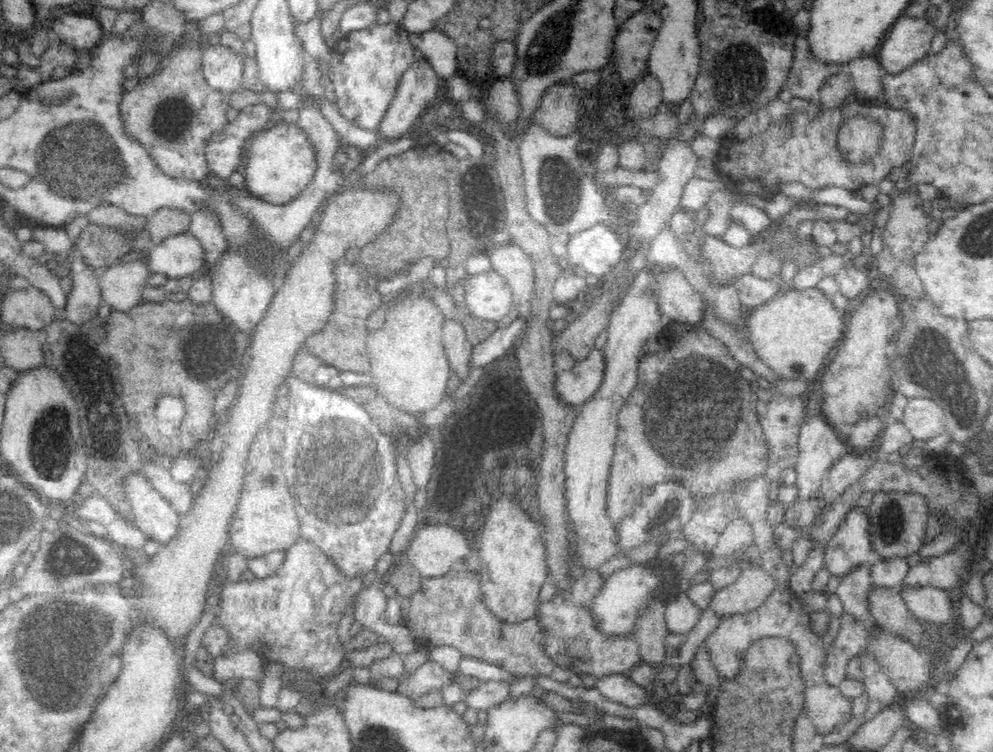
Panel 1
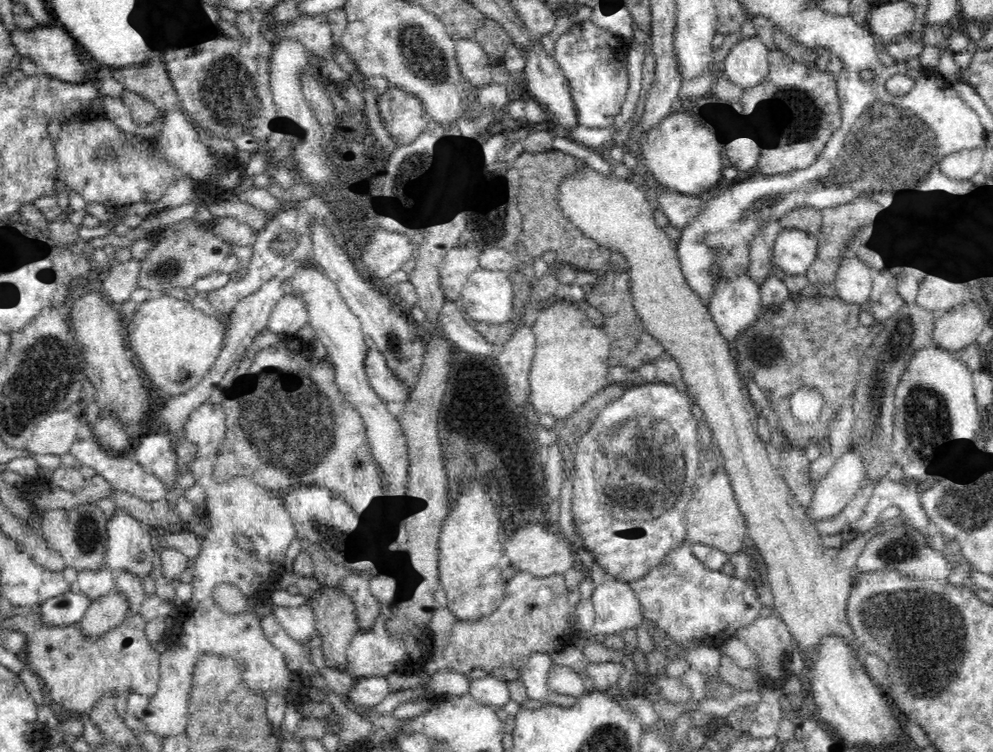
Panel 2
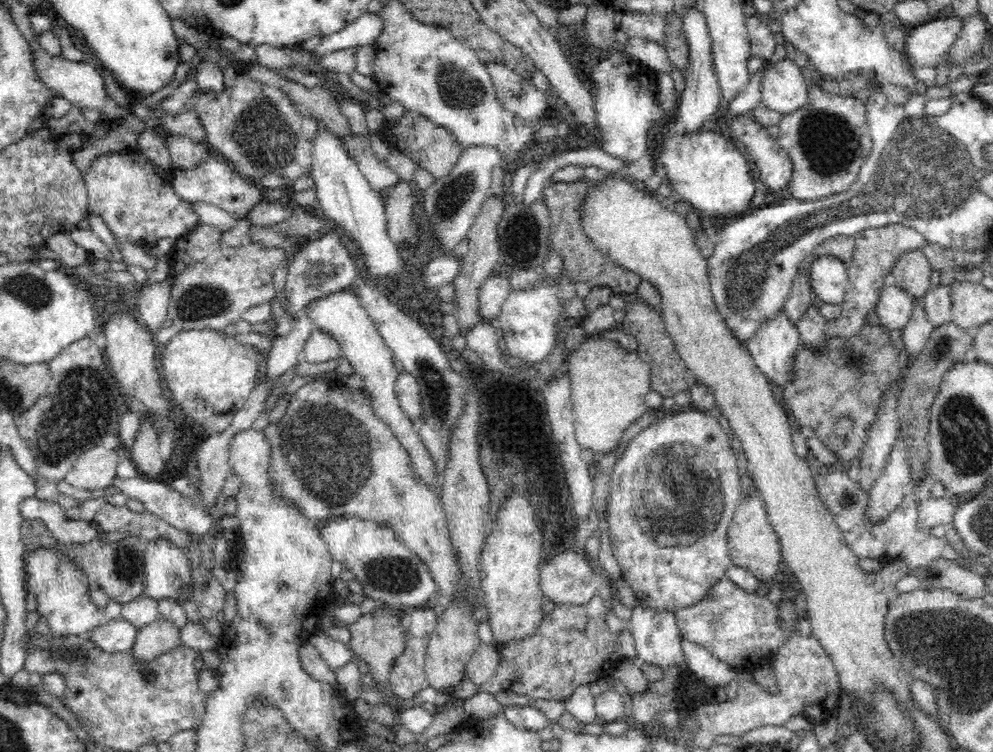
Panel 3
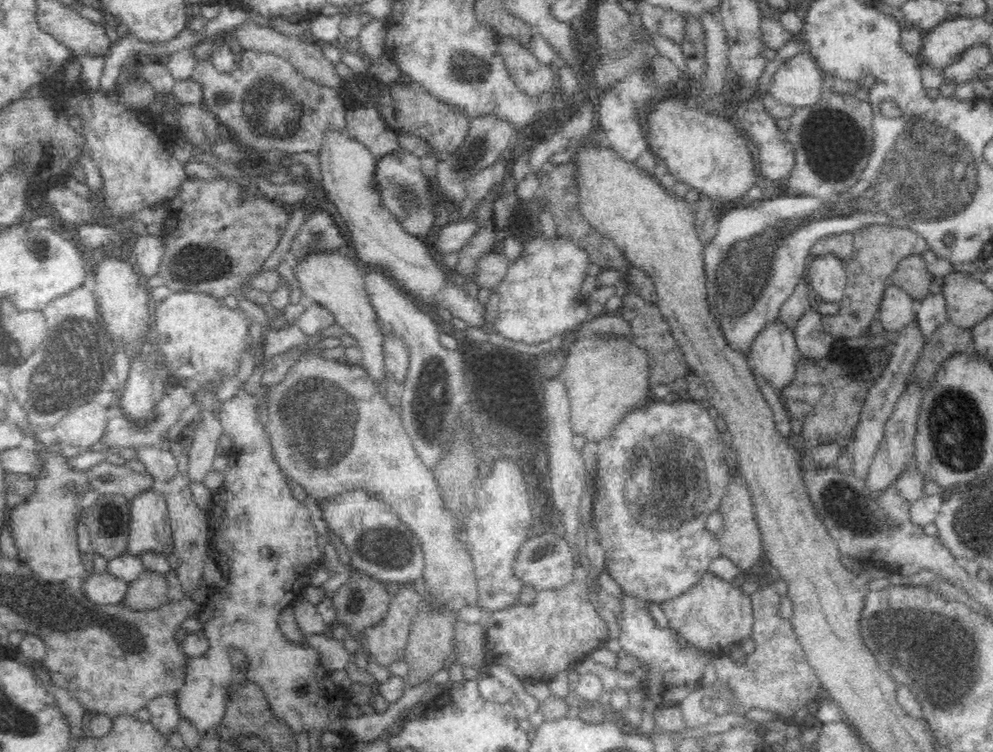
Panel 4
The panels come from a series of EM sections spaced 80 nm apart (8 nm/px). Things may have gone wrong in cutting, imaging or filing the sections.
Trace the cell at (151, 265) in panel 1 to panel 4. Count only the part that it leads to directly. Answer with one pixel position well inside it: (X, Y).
(827, 276)

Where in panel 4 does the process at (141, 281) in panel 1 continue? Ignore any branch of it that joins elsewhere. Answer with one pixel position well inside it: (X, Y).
(897, 309)

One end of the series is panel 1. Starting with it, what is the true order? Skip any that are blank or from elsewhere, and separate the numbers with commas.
1, 2, 3, 4

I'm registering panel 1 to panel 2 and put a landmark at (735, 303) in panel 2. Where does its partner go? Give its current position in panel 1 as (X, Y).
(238, 310)

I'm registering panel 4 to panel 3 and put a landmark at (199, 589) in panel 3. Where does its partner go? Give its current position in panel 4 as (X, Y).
(183, 550)

